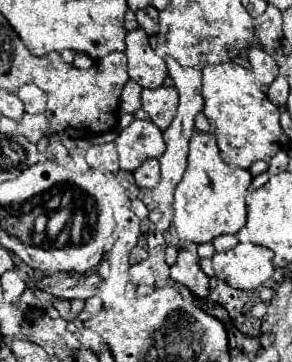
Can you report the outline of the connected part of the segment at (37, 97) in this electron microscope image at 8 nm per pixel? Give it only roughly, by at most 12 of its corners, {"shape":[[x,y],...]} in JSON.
{"shape":[[22,85],[18,99],[24,113],[44,111],[44,93],[36,85]]}

